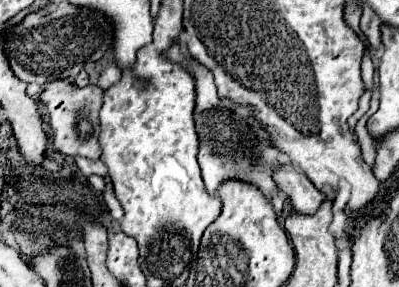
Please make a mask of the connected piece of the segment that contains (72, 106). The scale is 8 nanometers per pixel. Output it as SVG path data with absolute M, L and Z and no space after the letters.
M57 80L47 84L47 90L41 94L41 104L49 108L49 120L53 128L53 146L57 152L65 156L83 156L89 160L97 160L101 156L101 148L97 142L99 136L99 122L97 112L103 102L103 90L99 86L85 86L77 88L65 80Z

